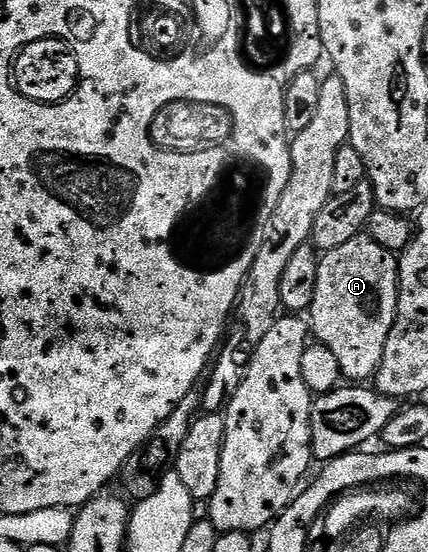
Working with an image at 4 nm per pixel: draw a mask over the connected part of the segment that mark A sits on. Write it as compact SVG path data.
M368 235L348 239L344 247L322 253L316 275L316 295L308 310L308 324L317 344L328 347L340 363L343 378L350 383L366 383L373 378L384 355L384 343L398 314L398 257Z

